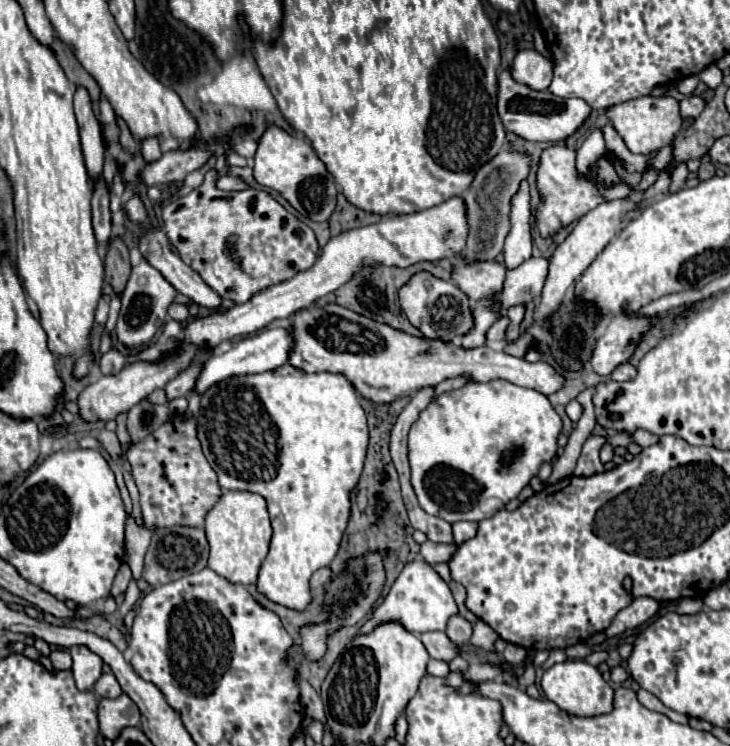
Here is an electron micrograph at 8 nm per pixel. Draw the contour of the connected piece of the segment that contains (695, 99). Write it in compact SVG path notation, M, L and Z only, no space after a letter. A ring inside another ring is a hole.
M686 96L680 102L680 116L682 118L696 118L704 110L704 106L706 106L706 102L700 96Z

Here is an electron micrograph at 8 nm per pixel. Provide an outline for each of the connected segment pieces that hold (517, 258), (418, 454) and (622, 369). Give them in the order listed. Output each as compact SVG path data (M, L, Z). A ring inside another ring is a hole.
M528 180L520 182L518 192L510 200L510 232L504 240L504 266L514 270L532 256L530 234L530 186Z
M492 380L468 382L458 390L444 392L420 412L408 434L412 486L418 502L428 514L440 516L450 524L458 520L480 522L514 500L538 474L540 466L556 456L560 434L562 420L550 400L538 390L504 380Z
M622 364L612 374L612 380L616 380L616 382L628 382L632 378L636 378L636 368L632 364Z

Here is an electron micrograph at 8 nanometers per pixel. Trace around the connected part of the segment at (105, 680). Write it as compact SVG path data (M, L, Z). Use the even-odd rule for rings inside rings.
M102 674L100 680L94 684L94 692L100 698L118 698L122 694L122 688L112 674Z

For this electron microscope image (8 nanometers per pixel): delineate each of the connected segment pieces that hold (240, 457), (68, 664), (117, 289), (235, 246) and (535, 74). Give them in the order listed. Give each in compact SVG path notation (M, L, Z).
M290 364L262 374L232 376L202 394L196 428L202 452L218 474L218 484L224 490L256 492L264 496L268 504L274 536L260 568L258 592L290 610L306 610L314 600L310 576L318 568L328 566L338 554L340 540L350 520L350 492L356 488L364 466L368 426L354 386L344 374L306 374Z
M54 650L52 654L50 654L50 660L52 660L52 666L56 668L56 670L70 670L72 668L72 658L70 658L70 654L66 652L66 650Z
M116 238L114 242L108 244L104 270L106 270L106 282L114 288L114 294L120 296L124 292L124 286L128 284L128 274L132 270L130 258L128 258L128 248L120 238Z
M216 170L206 172L204 182L188 192L186 196L170 202L162 210L164 232L168 234L170 244L176 248L178 256L200 274L200 278L222 298L228 298L236 304L248 302L254 294L266 290L268 286L280 284L300 270L310 268L316 262L318 242L314 232L290 214L282 204L278 204L264 190L242 190L242 192L224 192L216 186Z
M518 50L512 64L512 76L532 90L546 90L552 82L552 62L536 50Z

